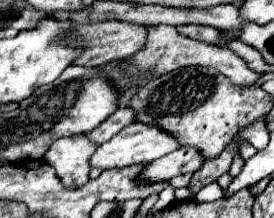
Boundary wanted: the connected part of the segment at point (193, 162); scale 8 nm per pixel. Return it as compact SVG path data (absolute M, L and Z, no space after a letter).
M179 148L151 164L147 164L145 172L141 174L141 180L145 182L155 182L155 180L171 180L179 174L187 174L187 172L197 172L203 164L203 156L199 156L199 152L195 152L195 148Z

